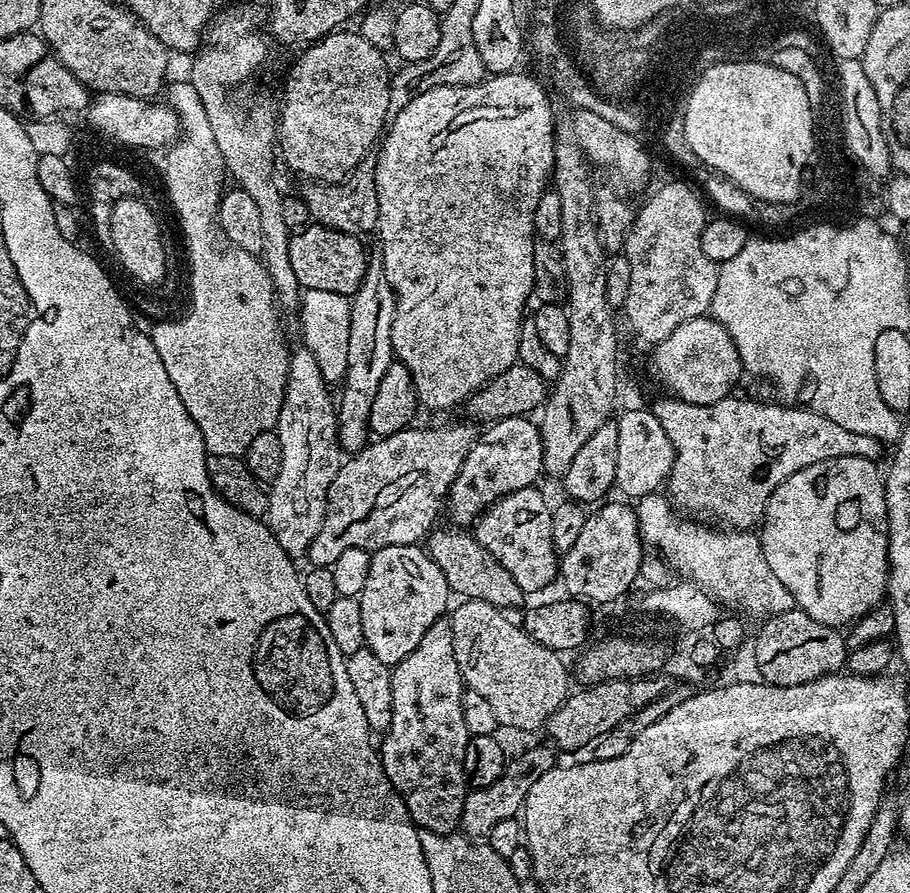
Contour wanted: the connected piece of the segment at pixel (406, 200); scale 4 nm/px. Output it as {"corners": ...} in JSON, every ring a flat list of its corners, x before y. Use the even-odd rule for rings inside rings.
{"corners":[[523,71,502,72,499,74,489,75,478,84,461,84,458,88,450,86,438,86,437,88,425,88,413,95,412,99,399,109,391,117,390,123,386,128,386,135,383,137,382,143,379,145,378,153,380,157,376,160,376,185,374,191,378,198,378,222,376,228,380,232,380,252,378,259,384,264,384,273,390,282,390,286,396,292,396,317,394,318,394,326,392,327,392,351,395,359,399,363,405,364,410,370,412,381,416,386,416,394,421,405,424,404,428,408,452,408,455,404,463,405,468,397,480,391,489,380,495,380,505,372,511,364,517,363,517,352,519,350,520,331,524,316,524,303,527,302,528,296,534,292,534,258,532,250,534,247,534,231,532,218,535,214,536,204,542,192,549,187,550,177,552,175,552,165,554,164,554,150,556,149,557,137,552,137,552,104,548,101,548,96,544,93,539,82,532,76,523,76]]}

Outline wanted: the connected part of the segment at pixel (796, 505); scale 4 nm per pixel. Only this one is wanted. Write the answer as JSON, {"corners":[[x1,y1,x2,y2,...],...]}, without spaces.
{"corners":[[843,456,842,458,830,458,826,462,814,462,814,466,806,466,802,470,790,474,790,478,786,478,786,482,782,482,778,486,778,490,774,490,774,494,770,494,768,505,764,511,762,527,758,532,760,544,766,554,766,562,774,574,774,578,778,578,778,582,782,582,782,586,786,586,786,590,790,590,790,594,796,599,796,607,800,611,810,614,810,618,823,624,829,624,832,628,851,625,852,621,868,615,885,599,888,591,888,511,884,493,885,477,882,475,881,469,879,472,876,467,878,464,875,460,867,460,861,456]]}

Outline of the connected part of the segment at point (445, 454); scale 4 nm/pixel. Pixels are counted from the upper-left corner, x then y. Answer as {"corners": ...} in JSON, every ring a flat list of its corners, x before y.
{"corners":[[452,424,449,428,416,427,409,426,392,436,373,439,343,461,329,488,325,520,309,544,306,560,311,567,329,567,342,550,351,548,374,553,386,546,419,545,433,531,436,511,439,508,441,511,454,478,458,478,472,445,478,440,478,432,468,424]]}

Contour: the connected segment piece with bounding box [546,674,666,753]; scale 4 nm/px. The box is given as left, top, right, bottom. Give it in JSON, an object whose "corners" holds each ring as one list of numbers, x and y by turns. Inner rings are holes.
{"corners":[[656,674,639,680,605,680,603,684,591,685,587,689,589,692,573,691,563,706,554,710,546,725,546,732,553,736,551,739,559,749,565,748,566,751,575,753,586,746,586,742,598,738,598,734,606,734,606,730,621,727,625,722,631,721,636,712,642,710,642,706,654,702,654,698,666,691,662,677,663,675]]}

